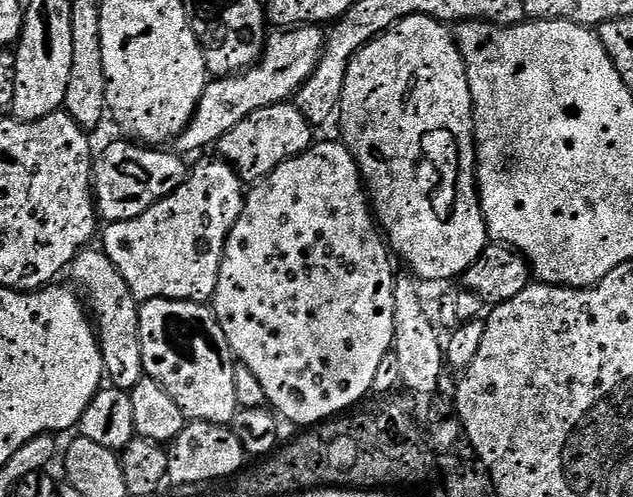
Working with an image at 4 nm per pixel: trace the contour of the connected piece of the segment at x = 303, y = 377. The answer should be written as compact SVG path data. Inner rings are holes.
M323 145L314 148L308 156L282 166L264 187L254 192L258 192L254 197L252 194L248 198L245 217L233 232L233 237L229 241L229 250L225 252L225 270L221 272L221 284L215 290L215 300L211 305L213 318L217 321L217 328L224 344L230 350L233 348L237 352L236 360L241 361L255 377L255 383L259 383L261 397L269 412L278 422L285 424L286 421L291 428L297 429L293 431L316 429L330 419L360 406L374 392L373 384L375 375L379 371L379 363L383 363L383 359L395 345L393 339L395 265L389 262L389 253L385 250L384 239L381 238L382 230L379 228L373 203L369 199L369 190L365 188L361 169L358 168L357 160L348 148L345 150L337 145Z

